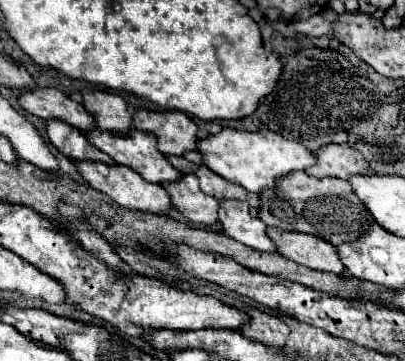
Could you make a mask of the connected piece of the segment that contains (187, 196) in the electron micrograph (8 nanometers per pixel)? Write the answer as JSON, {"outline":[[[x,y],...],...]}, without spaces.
{"outline":[[[188,173],[180,181],[164,183],[174,207],[192,223],[214,225],[218,223],[218,199],[204,195],[198,187],[198,177]]]}

